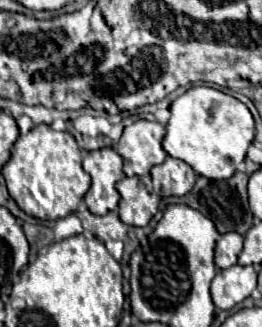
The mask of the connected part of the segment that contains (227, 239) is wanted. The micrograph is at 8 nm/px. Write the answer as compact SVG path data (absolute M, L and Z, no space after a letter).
M225 233L219 237L215 247L215 265L219 269L233 267L237 263L237 255L243 249L243 237L239 233Z

